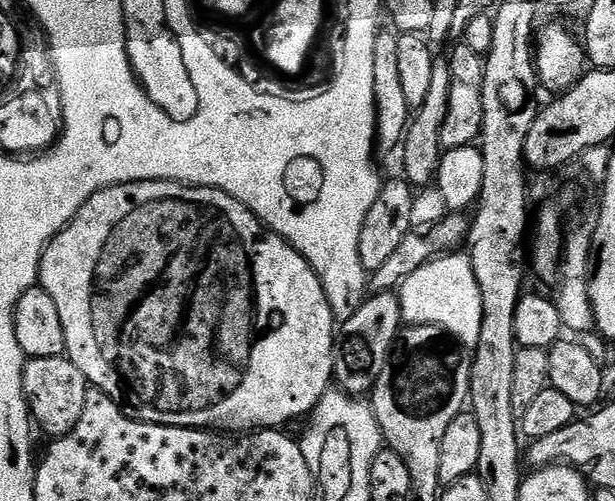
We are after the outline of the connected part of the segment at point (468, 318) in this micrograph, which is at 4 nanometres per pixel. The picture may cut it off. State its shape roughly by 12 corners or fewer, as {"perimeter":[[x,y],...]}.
{"perimeter":[[465,252],[434,258],[397,290],[407,326],[480,339],[482,300]]}

